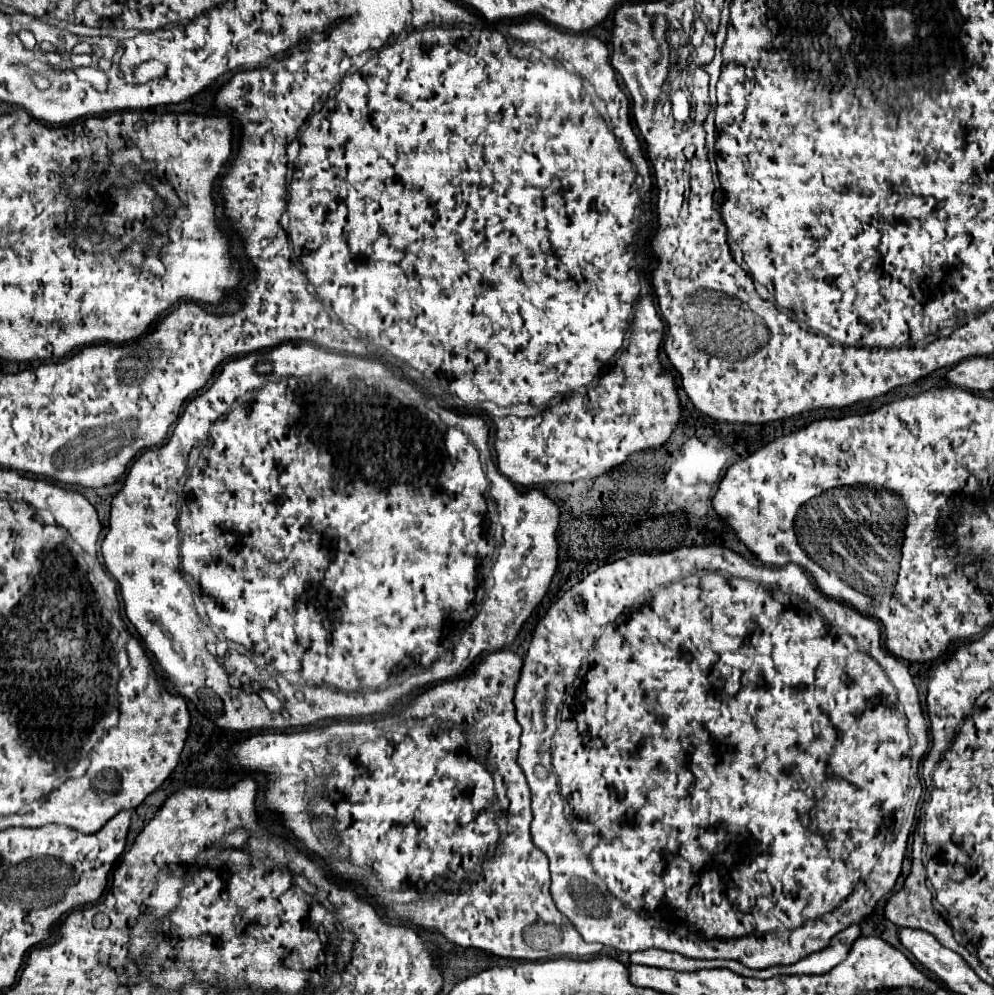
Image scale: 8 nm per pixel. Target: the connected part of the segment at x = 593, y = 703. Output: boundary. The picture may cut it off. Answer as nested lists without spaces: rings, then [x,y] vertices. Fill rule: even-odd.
[[[716,545],[682,547],[678,551],[662,555],[666,555],[664,561],[662,557],[658,561],[658,555],[628,555],[626,559],[596,569],[568,593],[564,593],[556,603],[552,603],[548,613],[534,629],[534,637],[528,649],[528,657],[524,659],[514,697],[516,719],[522,727],[518,763],[526,773],[532,793],[532,839],[550,859],[550,891],[558,911],[572,921],[586,943],[602,943],[626,953],[656,947],[692,959],[734,959],[750,969],[792,965],[806,955],[826,949],[830,939],[836,933],[844,931],[848,925],[860,923],[896,885],[902,869],[908,833],[914,823],[916,803],[922,793],[918,777],[912,783],[910,777],[914,779],[916,769],[920,769],[922,755],[928,749],[926,719],[922,717],[918,691],[908,673],[908,667],[898,661],[898,657],[888,653],[882,645],[878,621],[818,593],[802,567],[794,563],[780,569],[756,565],[754,561],[744,559],[740,553]],[[762,583],[778,585],[782,591],[778,591],[778,587],[766,589]],[[714,703],[722,703],[722,715],[714,715]],[[536,765],[548,769],[546,779],[536,777]]]

